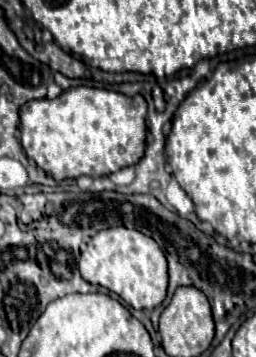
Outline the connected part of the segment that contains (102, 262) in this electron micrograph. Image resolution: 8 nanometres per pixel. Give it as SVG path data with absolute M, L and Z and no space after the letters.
M124 226L100 230L86 244L78 268L86 282L116 292L126 304L130 304L136 310L144 308L152 310L160 306L162 300L166 298L166 286L168 286L166 256L150 236L138 230L128 230Z

